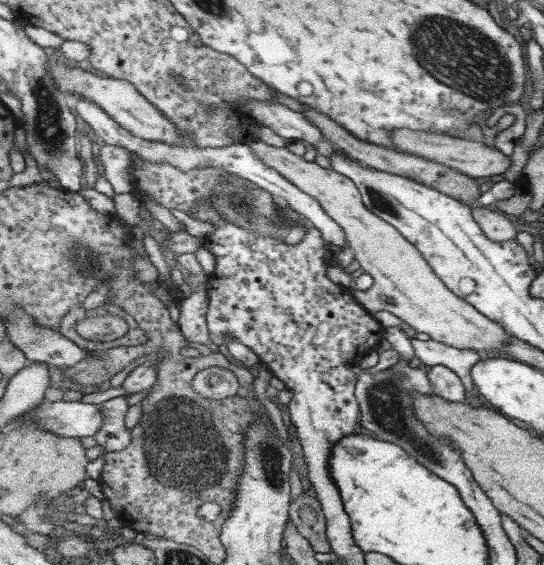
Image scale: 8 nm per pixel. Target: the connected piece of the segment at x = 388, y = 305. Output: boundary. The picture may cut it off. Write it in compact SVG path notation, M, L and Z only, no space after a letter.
M252 141L248 144L265 165L278 171L280 175L286 177L288 181L291 181L296 187L300 188L304 194L308 194L314 200L318 200L322 204L324 211L338 225L342 226L342 229L346 232L349 247L355 253L355 259L359 261L359 265L363 271L373 275L375 279L374 285L370 289L366 291L354 289L352 292L357 301L371 314L378 313L378 311L388 311L404 321L416 332L427 334L432 341L438 341L458 349L478 349L478 351L488 349L488 351L503 352L502 349L510 343L510 338L514 341L511 333L507 333L507 330L504 330L502 326L496 324L483 313L480 313L480 310L476 309L476 306L472 305L471 302L456 295L437 276L435 269L432 269L423 253L410 240L405 238L401 231L396 229L396 226L388 223L388 221L384 221L383 218L378 217L372 210L367 209L363 203L363 194L351 177L338 173L331 168L320 167L314 161L306 161L304 157L294 155L290 149L286 148L286 145L281 148L274 147L274 145L268 145L264 141Z

